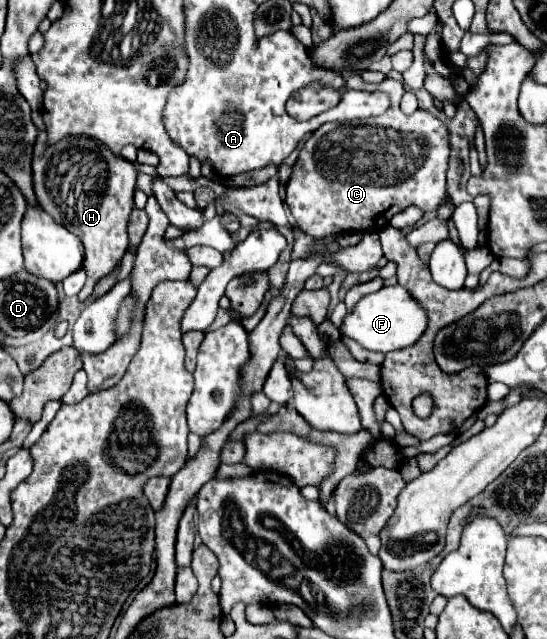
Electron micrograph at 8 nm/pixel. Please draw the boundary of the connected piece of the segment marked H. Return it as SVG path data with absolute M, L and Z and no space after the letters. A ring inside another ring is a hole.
M40 132L34 144L34 192L42 210L82 240L88 280L78 298L88 300L96 280L110 274L128 248L128 218L134 208L138 170L134 162L114 156L90 136L70 136L58 144L46 144L46 138L46 132Z

